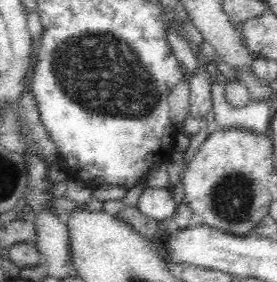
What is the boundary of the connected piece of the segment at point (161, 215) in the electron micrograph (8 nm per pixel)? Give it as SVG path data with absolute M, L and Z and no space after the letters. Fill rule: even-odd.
M149 185L141 191L136 206L147 218L162 222L173 214L175 200L170 187Z

